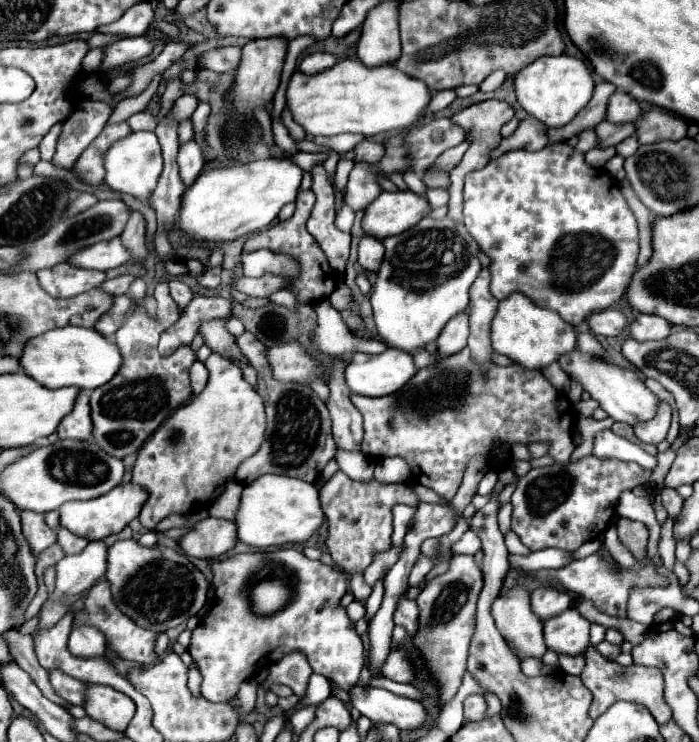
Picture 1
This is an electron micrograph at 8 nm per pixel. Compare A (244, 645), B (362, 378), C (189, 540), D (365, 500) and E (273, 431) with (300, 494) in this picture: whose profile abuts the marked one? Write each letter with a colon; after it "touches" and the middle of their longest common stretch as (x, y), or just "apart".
A: touches (284, 546)
B: apart
C: touches (236, 530)
D: touches (320, 505)
E: touches (282, 475)

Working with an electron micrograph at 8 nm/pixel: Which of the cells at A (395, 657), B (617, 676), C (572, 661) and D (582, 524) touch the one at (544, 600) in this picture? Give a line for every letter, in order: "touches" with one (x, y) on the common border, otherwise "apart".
A: apart
B: apart
C: apart
D: apart

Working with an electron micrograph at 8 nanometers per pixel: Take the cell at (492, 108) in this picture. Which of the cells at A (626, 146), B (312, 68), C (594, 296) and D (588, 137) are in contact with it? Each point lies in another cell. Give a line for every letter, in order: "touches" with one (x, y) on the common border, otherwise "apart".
A: apart
B: apart
C: touches (463, 185)
D: apart

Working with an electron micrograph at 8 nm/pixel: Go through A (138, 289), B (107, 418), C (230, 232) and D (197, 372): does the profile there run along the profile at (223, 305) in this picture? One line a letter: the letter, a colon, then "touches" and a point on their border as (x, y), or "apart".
A: apart
B: touches (165, 331)
C: apart
D: apart

